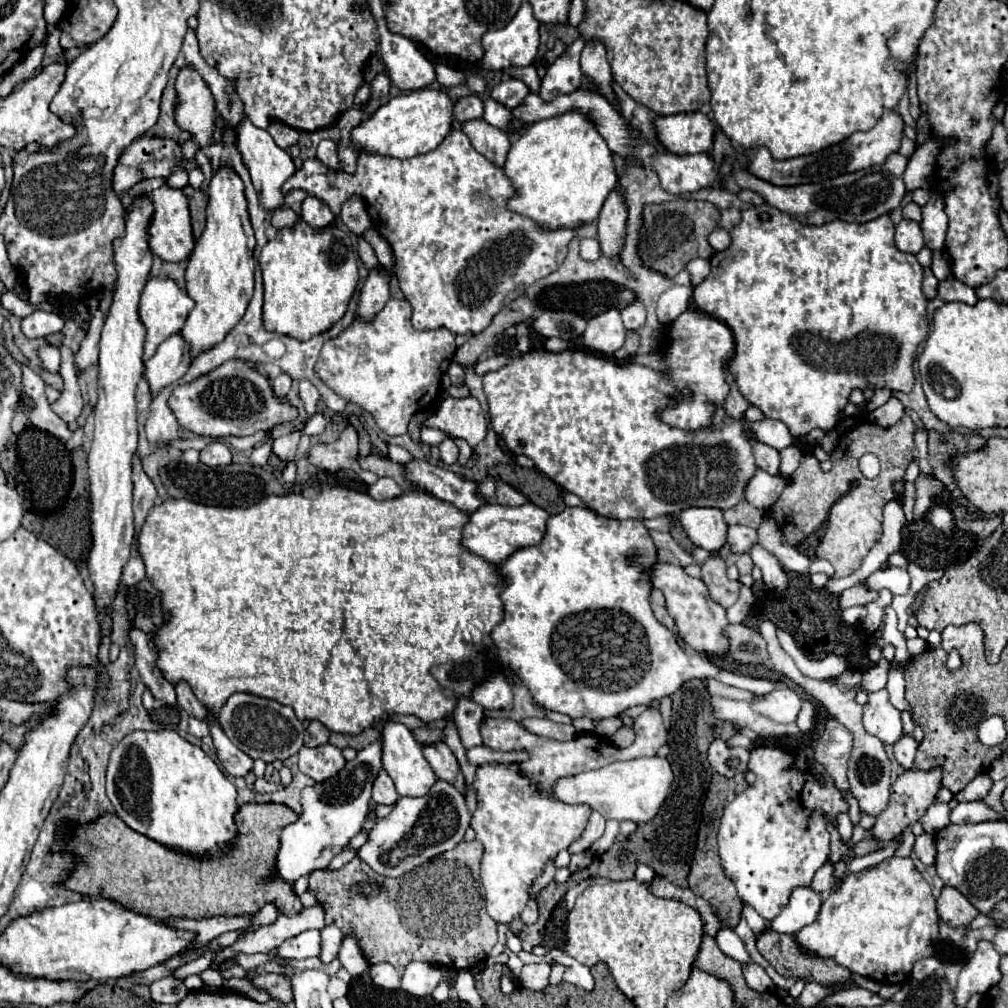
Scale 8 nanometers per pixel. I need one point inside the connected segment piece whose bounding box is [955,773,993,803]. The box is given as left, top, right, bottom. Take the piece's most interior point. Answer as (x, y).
(978, 787)

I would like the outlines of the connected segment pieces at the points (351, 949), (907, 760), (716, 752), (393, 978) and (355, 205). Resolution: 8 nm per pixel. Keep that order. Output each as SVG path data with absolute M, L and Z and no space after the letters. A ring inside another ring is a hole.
M349 933L349 935L343 937L341 951L339 951L339 961L341 961L341 965L343 965L353 977L357 977L357 975L361 975L361 973L365 971L367 961L365 961L365 957L363 957L363 953L361 953L361 949L359 949L353 933Z
M901 737L895 745L895 759L899 765L903 765L903 769L913 769L913 759L915 759L915 753L917 753L917 743L913 737Z
M713 739L707 751L709 765L723 777L733 777L747 771L749 751L743 747L729 747L723 739Z
M379 963L371 967L371 979L383 989L399 989L399 973L389 963Z
M353 197L349 199L343 209L341 209L341 221L349 227L351 233L355 235L363 235L367 229L371 229L371 219L369 219L369 213L363 205L361 199Z

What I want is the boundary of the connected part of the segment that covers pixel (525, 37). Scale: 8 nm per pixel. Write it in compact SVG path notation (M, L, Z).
M523 3L511 23L499 31L489 31L483 35L483 57L477 61L481 69L503 71L507 67L527 67L535 61L539 49L539 21L533 17L531 5Z

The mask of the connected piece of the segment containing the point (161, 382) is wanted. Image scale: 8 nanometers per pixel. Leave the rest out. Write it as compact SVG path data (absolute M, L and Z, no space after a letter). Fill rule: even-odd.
M179 333L163 341L157 353L145 363L145 379L149 381L151 395L157 395L161 387L181 379L189 369L189 363L189 347Z

